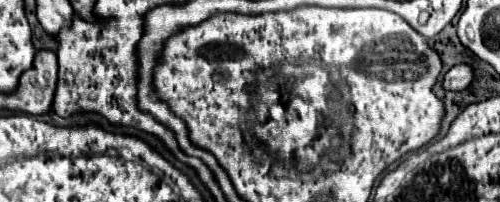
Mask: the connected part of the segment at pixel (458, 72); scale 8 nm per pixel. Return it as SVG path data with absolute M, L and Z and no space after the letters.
M455 65L447 75L445 75L445 81L443 81L443 87L445 89L451 89L451 91L463 91L465 87L469 87L469 83L473 81L473 69L471 65Z

